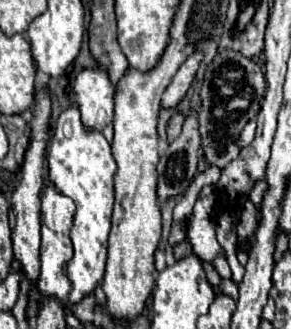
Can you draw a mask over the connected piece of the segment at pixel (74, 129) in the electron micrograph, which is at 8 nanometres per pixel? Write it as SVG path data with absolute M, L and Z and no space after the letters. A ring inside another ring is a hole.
M71 106L61 112L55 124L55 132L47 152L47 164L49 180L55 186L55 190L59 190L59 194L67 194L75 202L75 218L71 226L73 258L67 268L71 280L71 298L67 312L71 312L71 306L77 304L89 292L93 292L103 280L107 260L107 238L111 230L111 214L115 202L115 162L105 136L97 130L87 130L87 126L83 126L81 122L79 108Z

